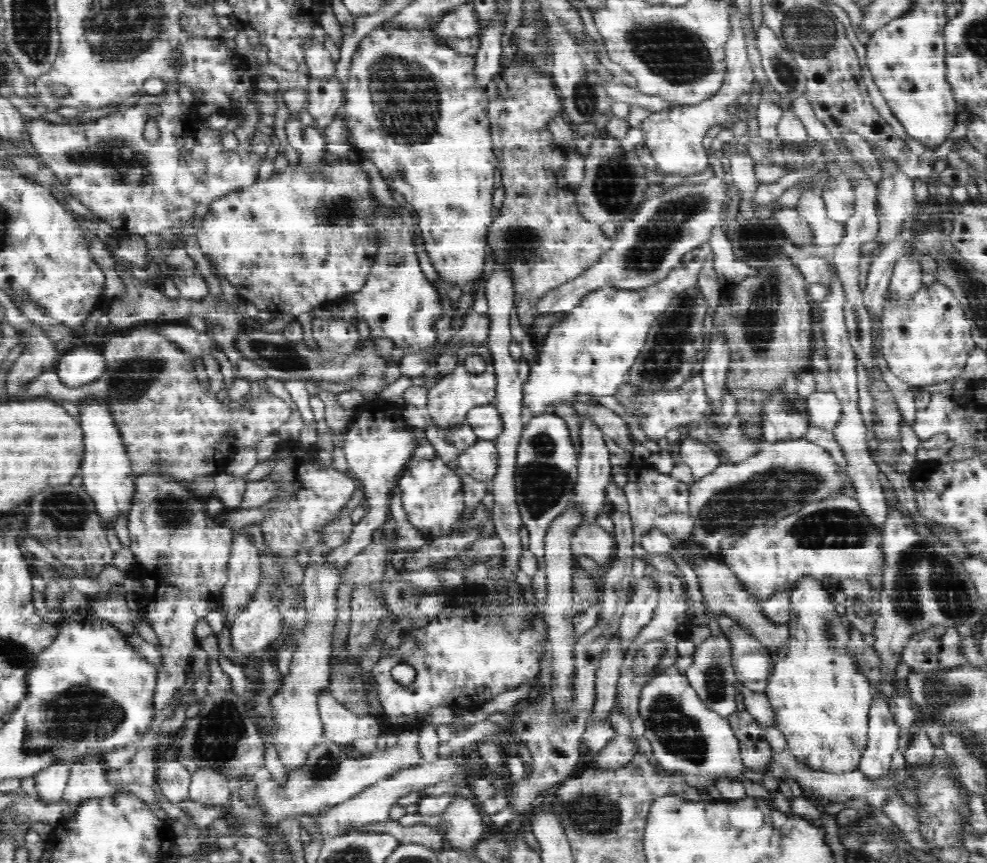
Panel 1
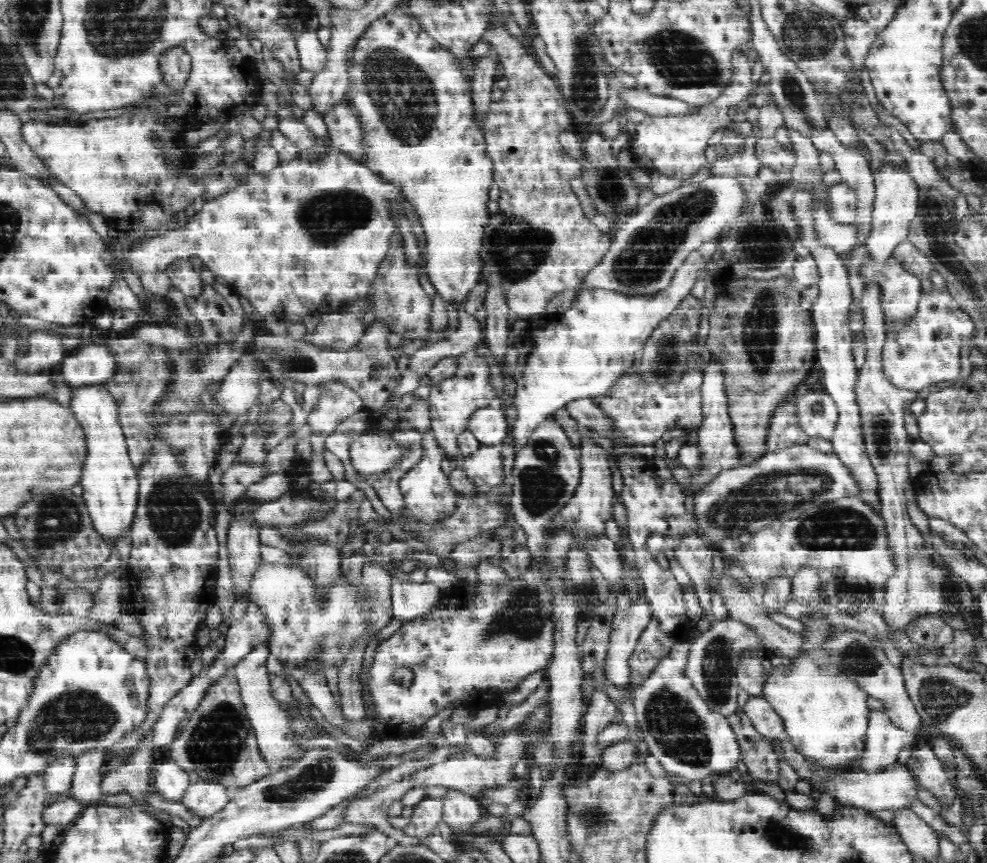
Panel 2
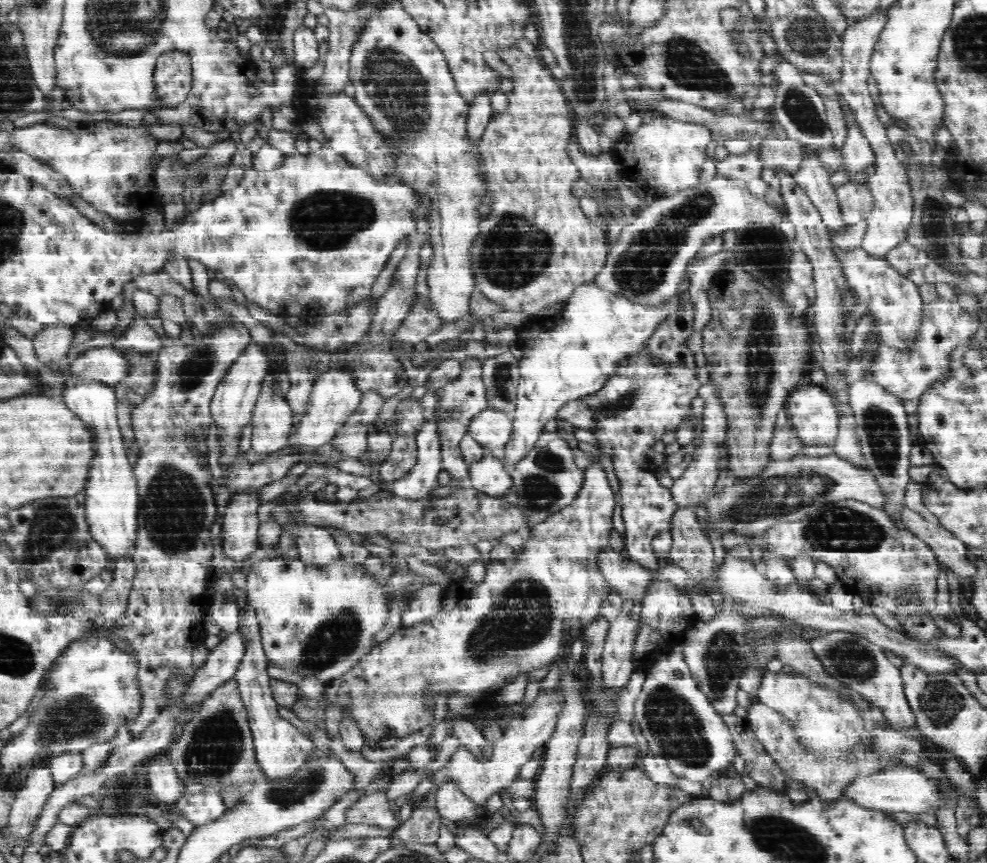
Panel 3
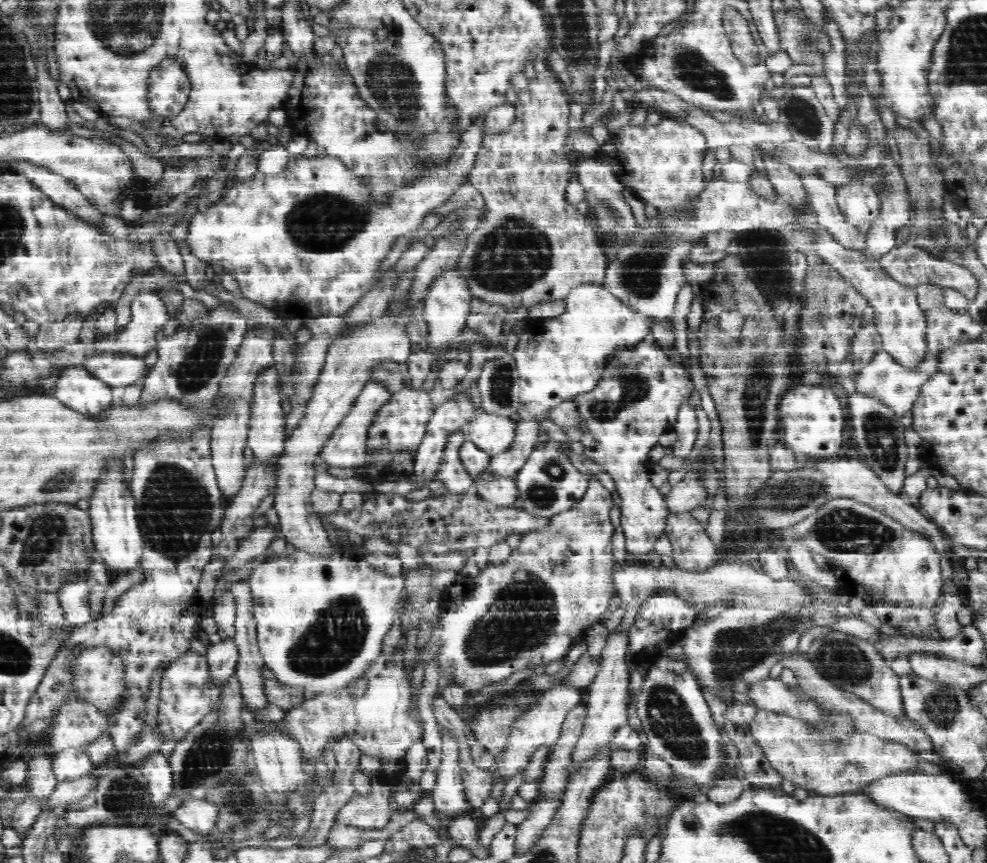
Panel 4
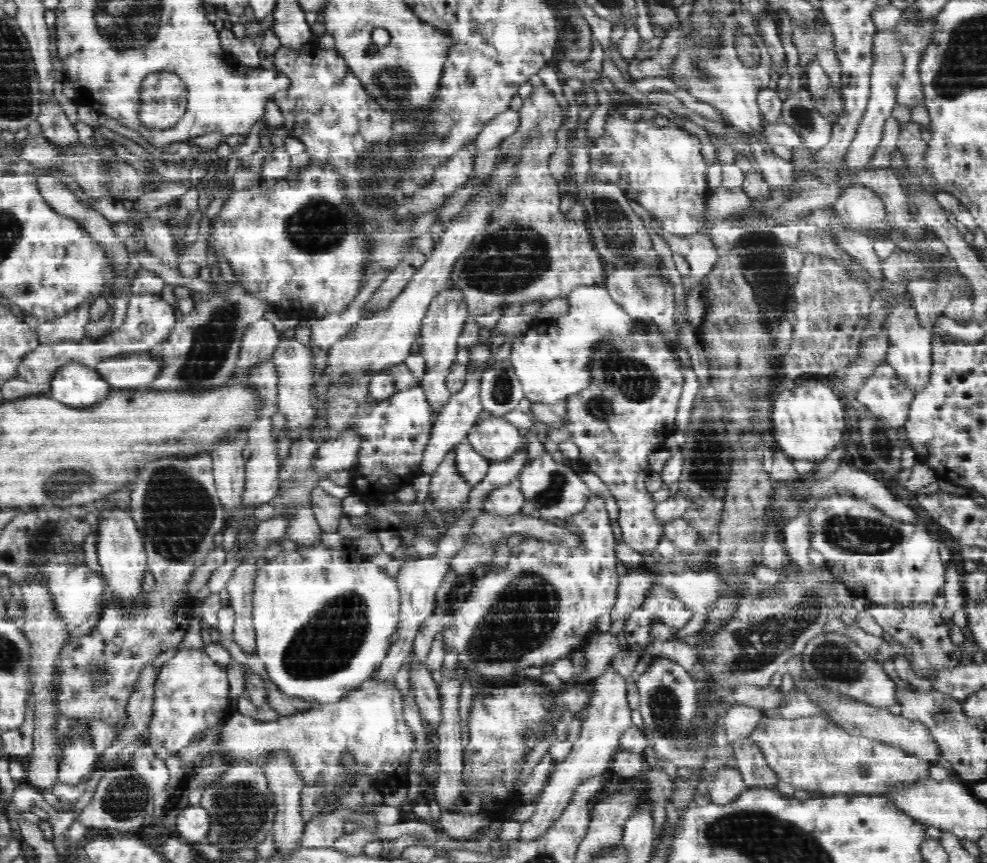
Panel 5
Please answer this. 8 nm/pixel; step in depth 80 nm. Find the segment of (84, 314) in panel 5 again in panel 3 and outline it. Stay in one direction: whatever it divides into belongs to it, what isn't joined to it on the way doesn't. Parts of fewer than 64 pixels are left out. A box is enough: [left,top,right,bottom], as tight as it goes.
[32,325,74,365]

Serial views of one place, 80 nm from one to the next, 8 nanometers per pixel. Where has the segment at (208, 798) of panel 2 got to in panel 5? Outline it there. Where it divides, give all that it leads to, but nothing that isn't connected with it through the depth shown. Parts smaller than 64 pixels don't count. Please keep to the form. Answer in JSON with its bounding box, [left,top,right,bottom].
[173,804,209,846]

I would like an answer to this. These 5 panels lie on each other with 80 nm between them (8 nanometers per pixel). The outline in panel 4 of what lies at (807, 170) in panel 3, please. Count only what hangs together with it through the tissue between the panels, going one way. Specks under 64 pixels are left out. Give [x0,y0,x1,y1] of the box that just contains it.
[801,175,866,252]

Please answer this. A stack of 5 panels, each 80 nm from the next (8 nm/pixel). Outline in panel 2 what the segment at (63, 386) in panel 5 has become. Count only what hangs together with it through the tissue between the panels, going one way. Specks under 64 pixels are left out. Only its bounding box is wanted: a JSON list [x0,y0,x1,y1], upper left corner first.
[70,385,139,544]

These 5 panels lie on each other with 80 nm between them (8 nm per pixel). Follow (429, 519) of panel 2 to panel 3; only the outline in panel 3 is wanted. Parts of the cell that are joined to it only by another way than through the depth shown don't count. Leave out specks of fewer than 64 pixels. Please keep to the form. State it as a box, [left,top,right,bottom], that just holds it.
[386,415,441,502]

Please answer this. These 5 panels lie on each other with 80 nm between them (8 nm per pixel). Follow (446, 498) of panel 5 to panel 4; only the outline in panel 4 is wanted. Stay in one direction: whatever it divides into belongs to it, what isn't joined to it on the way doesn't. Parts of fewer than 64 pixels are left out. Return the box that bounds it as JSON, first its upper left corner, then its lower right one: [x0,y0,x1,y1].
[433,430,474,494]

